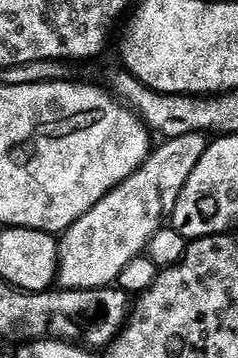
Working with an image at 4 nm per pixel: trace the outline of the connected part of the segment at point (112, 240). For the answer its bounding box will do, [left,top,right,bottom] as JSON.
[56,133,208,289]

